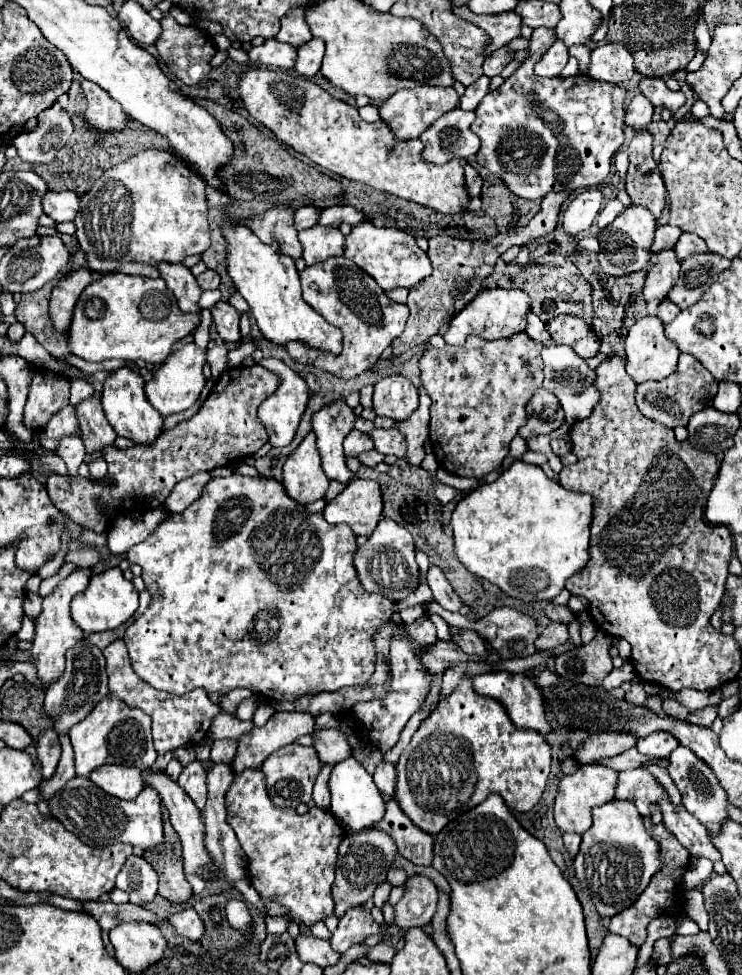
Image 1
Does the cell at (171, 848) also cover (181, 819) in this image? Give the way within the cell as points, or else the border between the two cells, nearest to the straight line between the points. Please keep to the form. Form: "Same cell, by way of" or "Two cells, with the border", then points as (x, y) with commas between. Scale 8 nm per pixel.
Two cells, with the border (163, 806), (169, 811), (171, 824), (179, 835), (179, 840), (182, 844), (184, 873), (186, 874)

